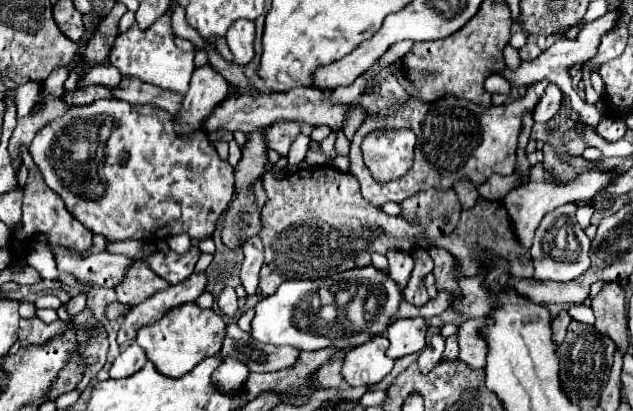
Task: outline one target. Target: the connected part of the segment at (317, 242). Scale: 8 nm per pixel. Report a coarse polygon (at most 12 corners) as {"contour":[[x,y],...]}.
{"contour":[[328,164],[264,174],[260,290],[430,244]]}

